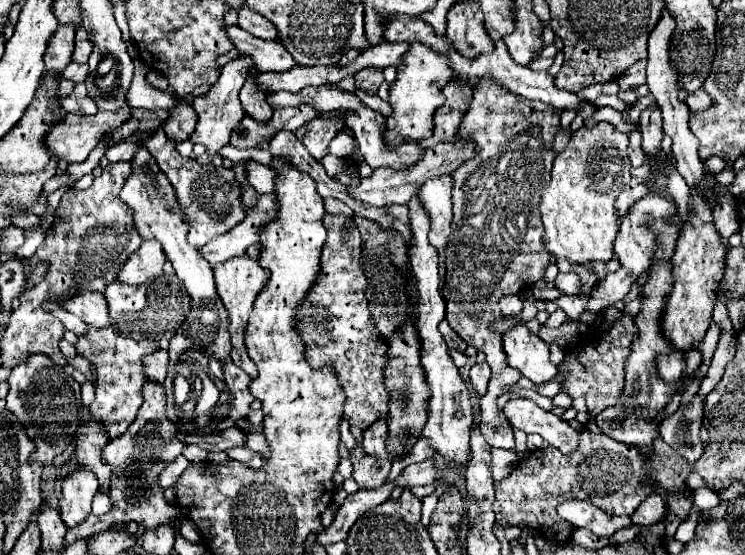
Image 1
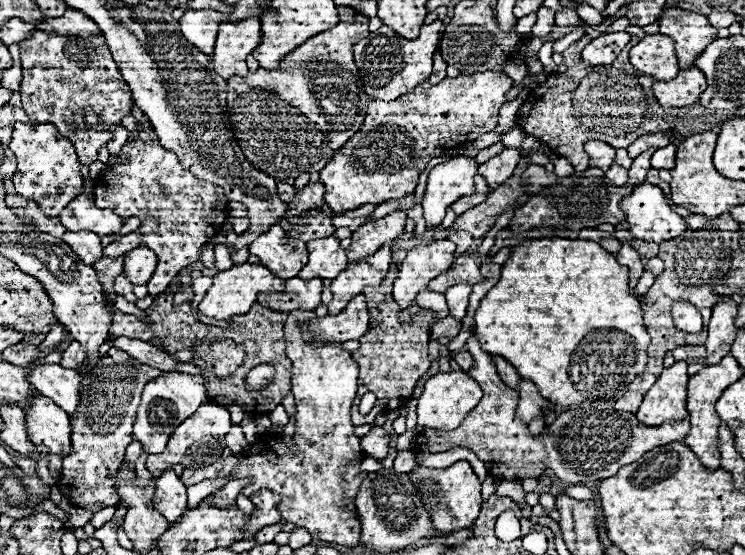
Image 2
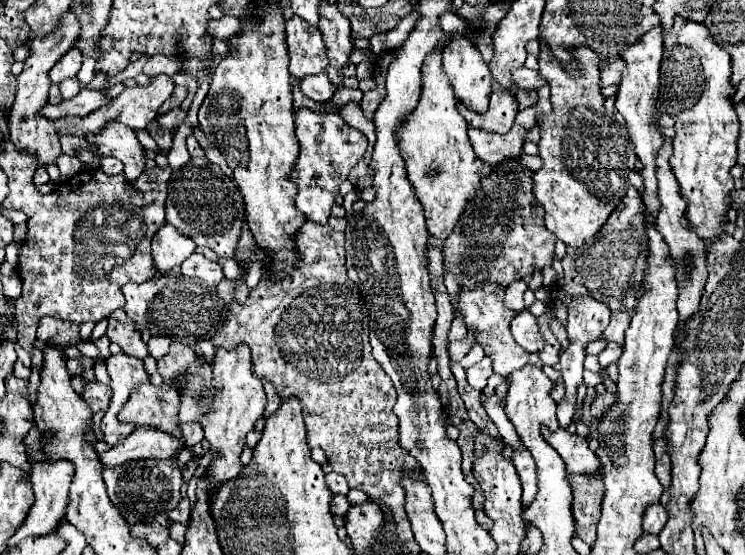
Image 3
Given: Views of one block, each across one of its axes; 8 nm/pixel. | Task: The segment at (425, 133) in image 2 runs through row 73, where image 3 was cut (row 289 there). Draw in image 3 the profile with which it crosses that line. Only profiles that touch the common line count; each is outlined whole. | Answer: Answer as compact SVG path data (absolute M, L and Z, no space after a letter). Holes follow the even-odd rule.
M478 284L476 290L472 290L472 292L470 290L460 292L458 310L464 316L466 326L470 330L478 332L478 344L484 348L486 356L492 358L494 372L508 376L514 370L520 370L522 366L528 364L528 352L524 348L520 348L520 344L516 344L514 338L510 338L510 334L508 334L514 310L504 308L502 296L504 296L504 288L492 288L492 284Z

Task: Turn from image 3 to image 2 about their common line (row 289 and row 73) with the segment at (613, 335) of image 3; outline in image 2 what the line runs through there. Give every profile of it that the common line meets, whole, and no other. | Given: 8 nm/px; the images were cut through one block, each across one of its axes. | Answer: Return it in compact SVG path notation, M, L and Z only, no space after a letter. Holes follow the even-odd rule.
M582 36L576 44L562 52L568 70L552 72L542 86L530 90L518 116L518 124L526 136L542 140L558 156L568 158L574 170L588 168L588 156L582 146L588 138L600 138L614 148L628 148L638 136L674 128L678 116L678 110L662 108L656 102L652 94L654 80L640 74L628 62L630 48L624 48L610 66L590 68L584 66L580 58L580 52L588 42L590 38Z

